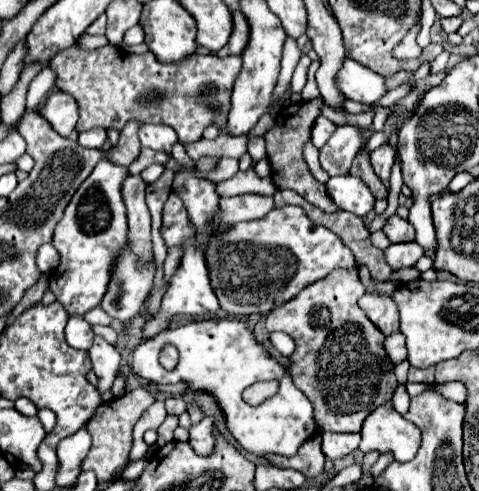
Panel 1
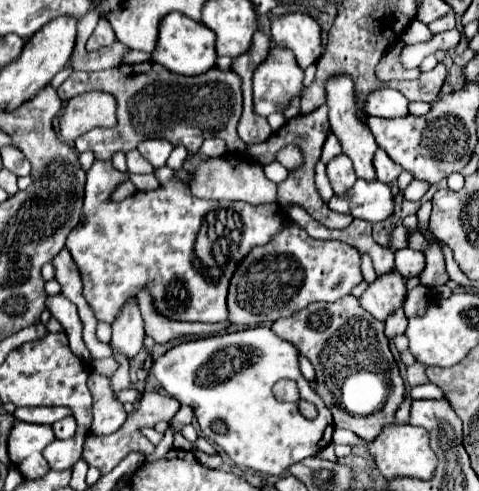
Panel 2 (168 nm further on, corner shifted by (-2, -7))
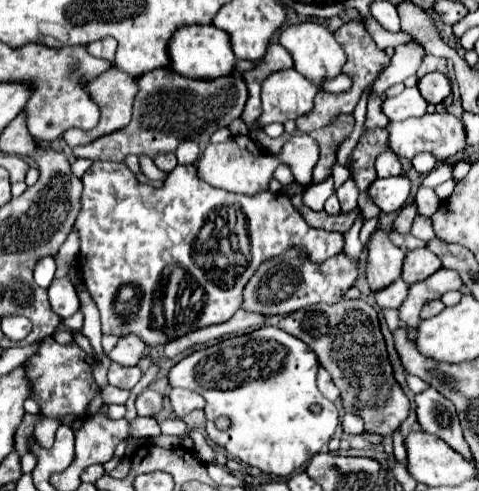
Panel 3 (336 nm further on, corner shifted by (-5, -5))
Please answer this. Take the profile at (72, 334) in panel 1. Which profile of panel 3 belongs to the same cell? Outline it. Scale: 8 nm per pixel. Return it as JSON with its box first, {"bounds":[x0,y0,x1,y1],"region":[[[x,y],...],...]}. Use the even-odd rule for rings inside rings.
{"bounds":[47,279,79,319],"region":[[[53,279],[47,293],[49,293],[51,307],[59,317],[65,319],[79,309],[79,297],[69,279]]]}

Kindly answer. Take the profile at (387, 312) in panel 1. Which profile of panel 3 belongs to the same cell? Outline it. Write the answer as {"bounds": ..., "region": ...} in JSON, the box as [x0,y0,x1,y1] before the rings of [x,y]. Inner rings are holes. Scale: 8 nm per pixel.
{"bounds":[365,229,405,291],"region":[[[375,229],[365,245],[367,249],[367,281],[371,291],[383,289],[401,275],[401,265],[405,253],[393,245],[383,229]]]}

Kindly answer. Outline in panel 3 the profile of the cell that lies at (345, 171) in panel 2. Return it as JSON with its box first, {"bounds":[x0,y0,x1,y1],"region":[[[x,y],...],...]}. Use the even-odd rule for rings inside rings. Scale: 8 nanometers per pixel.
{"bounds":[337,179,357,213],"region":[[[347,179],[339,189],[337,189],[337,197],[341,203],[341,213],[351,213],[353,209],[357,209],[357,187],[353,179]]]}

